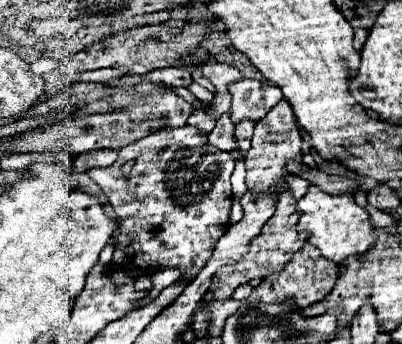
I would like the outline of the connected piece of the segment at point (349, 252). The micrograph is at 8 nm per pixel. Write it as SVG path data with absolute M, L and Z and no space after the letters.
M315 186L309 188L309 192L297 202L297 208L301 212L301 218L297 222L299 230L309 232L309 242L321 250L321 256L335 260L335 264L345 262L349 256L365 254L375 244L375 226L371 224L369 212L355 204L353 194L341 194L331 196Z

